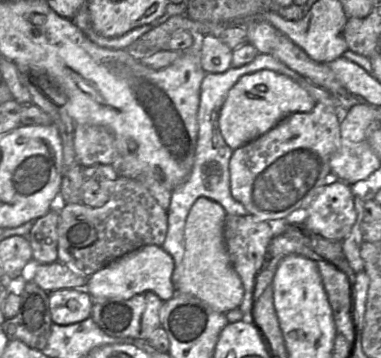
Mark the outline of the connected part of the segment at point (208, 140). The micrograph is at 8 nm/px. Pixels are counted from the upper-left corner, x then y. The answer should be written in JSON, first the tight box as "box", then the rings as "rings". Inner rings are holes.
{"box":[161,53,305,287],"rings":[[[258,53],[252,62],[241,66],[240,68],[235,68],[232,66],[222,73],[206,74],[201,83],[200,102],[197,113],[199,129],[194,164],[189,176],[172,190],[170,205],[167,211],[168,229],[166,239],[161,246],[163,250],[167,252],[174,260],[175,267],[172,274],[174,287],[181,275],[181,263],[185,251],[184,229],[186,219],[192,205],[198,198],[205,197],[219,203],[227,214],[238,216],[249,214],[244,206],[236,201],[231,194],[229,162],[234,150],[232,150],[226,144],[220,132],[219,114],[229,91],[238,82],[238,80],[244,75],[260,70],[272,70],[289,77],[295,82],[300,81],[300,79],[305,79],[284,63],[276,60],[271,54]]]}

